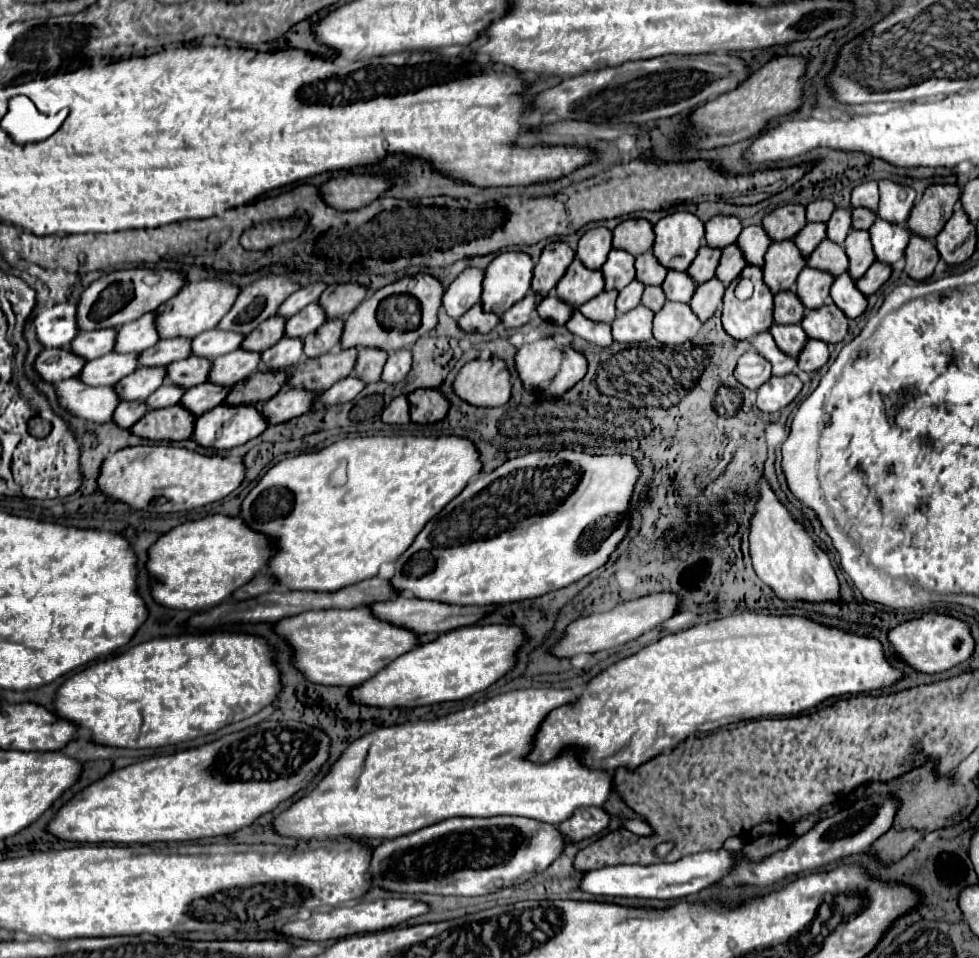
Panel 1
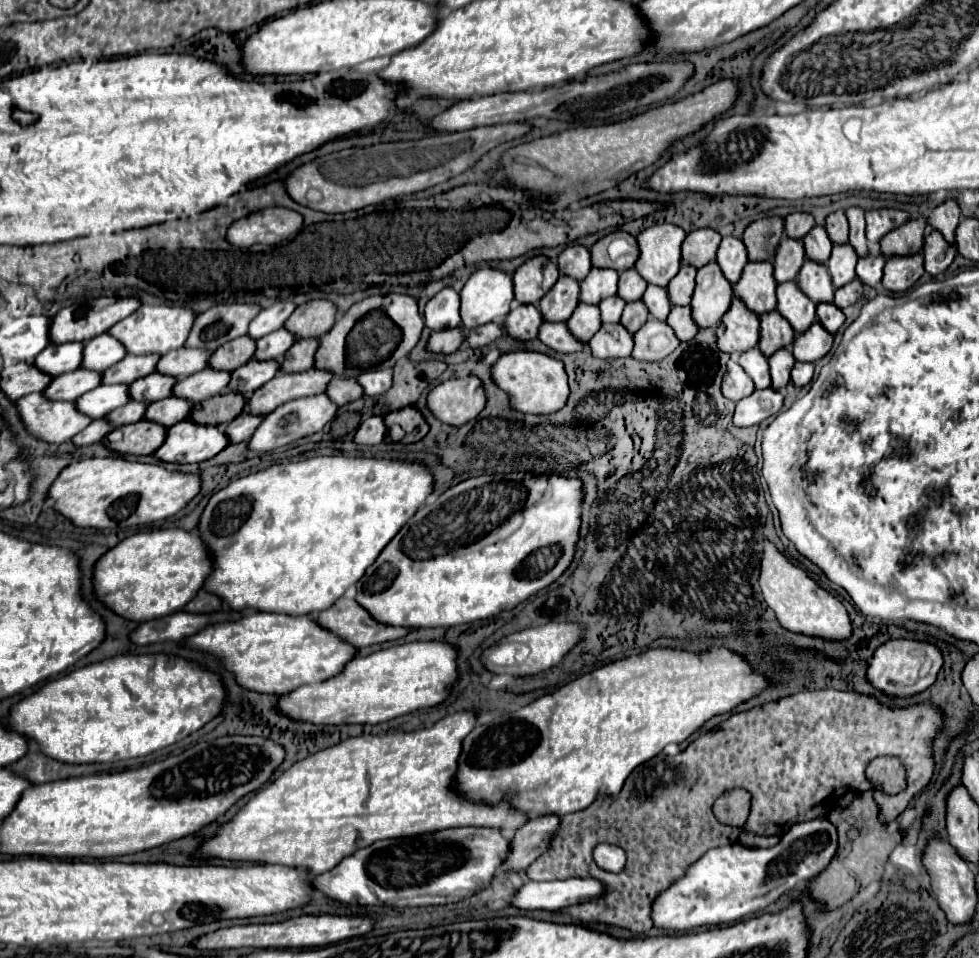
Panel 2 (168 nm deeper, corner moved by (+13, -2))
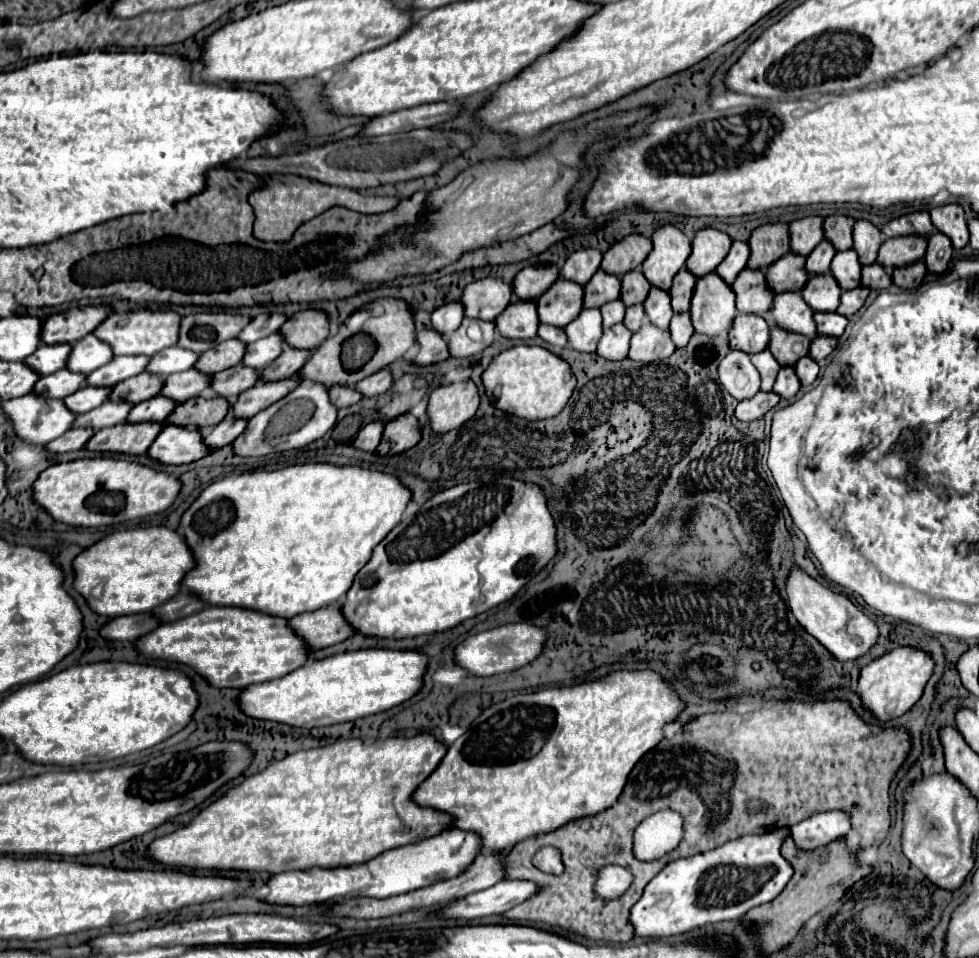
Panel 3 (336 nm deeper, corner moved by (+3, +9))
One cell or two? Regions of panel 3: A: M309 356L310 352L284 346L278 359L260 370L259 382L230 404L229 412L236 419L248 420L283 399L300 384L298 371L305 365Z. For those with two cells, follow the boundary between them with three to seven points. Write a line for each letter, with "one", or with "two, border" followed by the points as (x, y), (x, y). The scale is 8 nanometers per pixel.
A: two, border (296, 377), (277, 380), (259, 382)

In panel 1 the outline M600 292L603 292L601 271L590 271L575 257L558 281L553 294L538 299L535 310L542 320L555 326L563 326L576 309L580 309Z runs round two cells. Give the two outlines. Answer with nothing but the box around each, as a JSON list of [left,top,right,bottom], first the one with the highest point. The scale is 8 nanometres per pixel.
[[553,257,603,311],[535,293,575,326]]

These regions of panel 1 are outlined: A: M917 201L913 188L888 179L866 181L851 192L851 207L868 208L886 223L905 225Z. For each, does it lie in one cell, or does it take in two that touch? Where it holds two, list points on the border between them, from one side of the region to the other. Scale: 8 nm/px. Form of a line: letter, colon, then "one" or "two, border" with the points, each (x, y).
A: two, border (878, 183), (878, 198), (877, 212)

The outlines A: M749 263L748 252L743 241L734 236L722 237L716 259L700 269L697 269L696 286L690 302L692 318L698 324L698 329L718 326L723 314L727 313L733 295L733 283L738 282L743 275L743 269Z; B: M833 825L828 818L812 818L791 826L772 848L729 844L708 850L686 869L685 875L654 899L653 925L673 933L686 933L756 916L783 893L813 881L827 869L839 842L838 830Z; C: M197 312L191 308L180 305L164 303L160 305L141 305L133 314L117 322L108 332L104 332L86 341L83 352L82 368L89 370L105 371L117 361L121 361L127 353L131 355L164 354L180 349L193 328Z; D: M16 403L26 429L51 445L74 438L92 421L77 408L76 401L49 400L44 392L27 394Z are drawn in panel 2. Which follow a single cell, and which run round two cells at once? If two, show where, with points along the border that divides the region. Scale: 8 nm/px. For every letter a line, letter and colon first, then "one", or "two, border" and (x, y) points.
A: two, border (716, 259), (716, 264), (731, 284)
B: one
C: two, border (107, 332), (111, 333), (124, 346), (126, 353)
D: one

